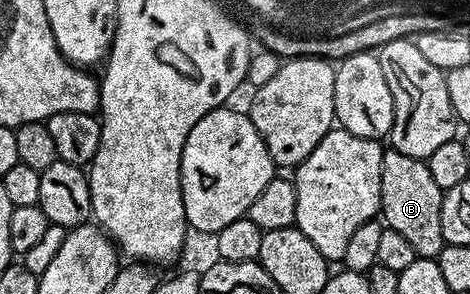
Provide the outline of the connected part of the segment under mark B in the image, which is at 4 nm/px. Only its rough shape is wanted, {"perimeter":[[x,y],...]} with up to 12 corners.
{"perimeter":[[381,161],[381,219],[420,259],[444,247],[444,188],[426,162]]}

